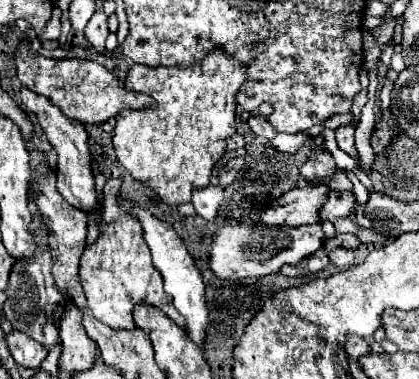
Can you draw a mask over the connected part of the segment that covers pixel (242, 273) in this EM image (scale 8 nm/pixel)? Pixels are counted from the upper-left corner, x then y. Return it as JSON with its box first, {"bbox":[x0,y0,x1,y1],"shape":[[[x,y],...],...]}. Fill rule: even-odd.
{"bbox":[210,224,326,280],"shape":[[[320,224],[300,228],[264,228],[264,226],[224,226],[212,238],[210,268],[222,280],[260,278],[278,274],[284,264],[298,264],[322,248],[326,236]]]}

